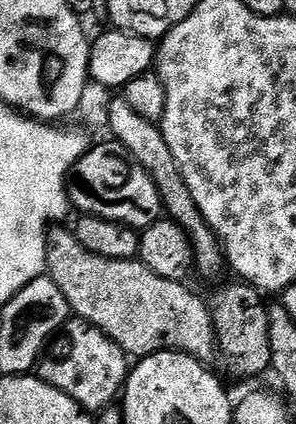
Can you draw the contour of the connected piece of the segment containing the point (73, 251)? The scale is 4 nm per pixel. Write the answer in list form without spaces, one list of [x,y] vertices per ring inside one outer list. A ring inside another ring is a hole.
[[[70,228],[50,230],[47,239],[47,268],[46,276],[50,277],[53,283],[57,283],[57,287],[61,291],[61,295],[65,295],[65,299],[69,303],[72,314],[89,322],[93,327],[97,327],[105,335],[109,335],[109,339],[113,339],[113,343],[117,343],[123,348],[124,353],[135,359],[142,359],[153,355],[154,353],[184,353],[190,357],[195,357],[205,366],[212,364],[211,360],[217,357],[217,338],[215,336],[215,325],[211,322],[211,311],[206,300],[202,301],[197,294],[181,281],[173,279],[161,279],[161,275],[153,275],[153,271],[149,271],[149,267],[145,267],[142,261],[136,259],[134,261],[126,261],[125,259],[105,259],[101,255],[93,255],[89,251],[85,251],[85,247],[81,247],[81,243],[75,238],[74,232]]]

